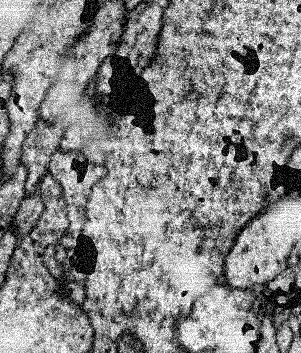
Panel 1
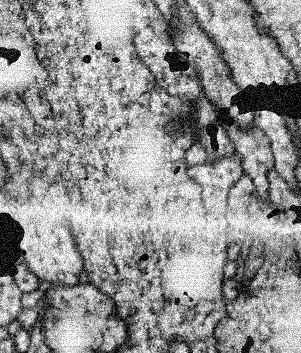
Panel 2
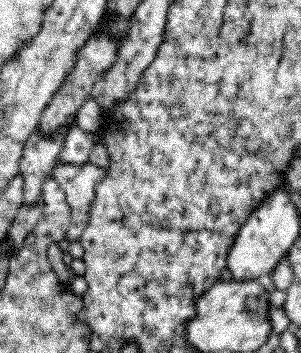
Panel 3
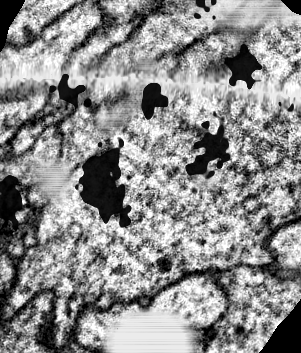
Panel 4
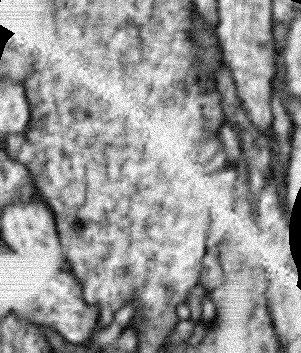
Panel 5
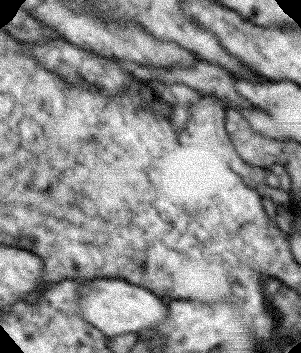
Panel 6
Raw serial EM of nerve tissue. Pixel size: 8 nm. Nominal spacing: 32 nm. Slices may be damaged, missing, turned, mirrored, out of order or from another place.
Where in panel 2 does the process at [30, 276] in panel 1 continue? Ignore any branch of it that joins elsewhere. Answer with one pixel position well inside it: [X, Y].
[271, 332]

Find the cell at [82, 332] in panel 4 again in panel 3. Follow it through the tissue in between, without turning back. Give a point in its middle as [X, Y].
[233, 317]

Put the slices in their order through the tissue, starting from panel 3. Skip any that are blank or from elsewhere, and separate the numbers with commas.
3, 2, 1, 6, 4, 5

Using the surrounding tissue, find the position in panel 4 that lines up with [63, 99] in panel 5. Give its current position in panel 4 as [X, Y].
[268, 194]

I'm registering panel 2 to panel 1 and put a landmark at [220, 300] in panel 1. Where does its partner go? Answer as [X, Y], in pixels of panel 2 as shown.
[87, 301]

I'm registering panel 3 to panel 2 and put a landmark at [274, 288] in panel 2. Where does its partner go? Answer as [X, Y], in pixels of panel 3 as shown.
[33, 287]

